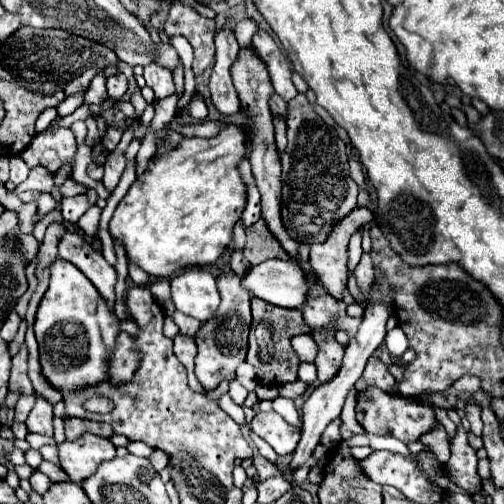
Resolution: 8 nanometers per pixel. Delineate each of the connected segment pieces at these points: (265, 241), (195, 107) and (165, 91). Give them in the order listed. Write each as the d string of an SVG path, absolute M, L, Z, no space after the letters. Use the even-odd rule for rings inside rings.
M262 218L246 228L246 248L244 248L244 256L250 264L258 264L270 258L280 258L280 260L290 260L290 256L286 254L286 250L282 250L282 244L274 238L274 234L270 234L270 230L266 230L266 222L262 222Z
M194 92L194 94L192 94L192 100L190 100L190 104L188 104L188 114L190 114L190 118L194 118L194 120L204 120L204 118L208 116L208 108L206 108L204 98L202 98L200 92Z
M150 64L144 68L144 78L146 78L146 86L150 86L154 90L158 100L174 94L174 82L172 82L170 70L166 70L158 64Z

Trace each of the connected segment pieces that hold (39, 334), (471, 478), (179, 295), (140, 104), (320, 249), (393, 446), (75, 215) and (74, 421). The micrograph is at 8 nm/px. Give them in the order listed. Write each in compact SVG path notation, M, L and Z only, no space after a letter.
M56 258L50 264L50 286L38 306L34 334L40 346L40 364L48 382L64 392L94 386L106 380L108 358L118 336L118 318L94 290L94 284L72 264Z
M458 426L458 432L456 432L454 440L450 442L450 450L452 450L452 456L446 464L450 480L468 494L480 492L482 480L476 472L476 462L478 462L476 450L468 444L466 430L462 426Z
M190 268L170 278L170 294L176 310L200 322L210 320L220 304L216 278L200 268Z
M139 87L136 88L134 94L131 97L130 102L132 103L133 107L135 108L135 116L134 118L139 119L145 111L147 107L147 102L144 100L141 89Z
M354 208L326 238L322 244L314 244L310 250L310 266L318 274L322 286L336 298L342 298L344 280L346 280L346 260L344 254L348 254L348 242L350 236L364 226L366 222L372 222L372 210L370 208Z
M354 434L352 438L340 442L340 446L364 446L368 444L374 450L388 450L394 454L402 454L402 456L413 456L408 446L392 436L374 436L374 434Z
M80 194L80 196L72 196L72 198L62 198L62 214L64 214L64 220L70 222L70 224L76 224L80 220L80 216L92 208L94 204L88 202L86 194Z
M64 418L64 430L66 430L66 440L76 440L80 438L84 432L92 432L104 438L112 436L112 426L110 424L102 424L100 422L92 422L92 420L82 420L82 418Z

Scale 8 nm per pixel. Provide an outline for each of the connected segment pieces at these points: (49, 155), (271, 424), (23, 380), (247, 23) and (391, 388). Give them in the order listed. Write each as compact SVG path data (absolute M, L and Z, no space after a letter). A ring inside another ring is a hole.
M54 124L36 134L34 142L22 150L22 158L28 168L44 166L52 176L58 174L62 166L74 168L74 154L76 154L76 140L70 128L56 128Z
M268 412L268 414L256 414L250 428L266 440L276 454L286 456L296 450L296 444L300 440L300 428L288 424L280 414Z
M22 346L18 354L12 358L12 372L10 372L10 392L20 392L22 396L32 394L32 384L28 378L28 348Z
M244 18L244 20L236 22L234 32L236 32L236 40L238 40L240 48L248 48L250 46L250 40L252 40L256 30L258 30L258 24L254 20L250 20L250 18Z
M370 358L368 360L368 364L364 368L364 374L356 382L356 390L362 392L362 390L372 388L372 386L382 388L386 392L398 392L396 378L388 372L388 366L382 360L378 360L378 358Z

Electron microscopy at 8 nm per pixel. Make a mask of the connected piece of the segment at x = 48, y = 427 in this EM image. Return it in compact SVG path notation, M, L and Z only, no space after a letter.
M36 398L36 404L26 420L28 432L36 432L36 434L44 434L44 436L52 436L52 404L48 404L44 398Z

